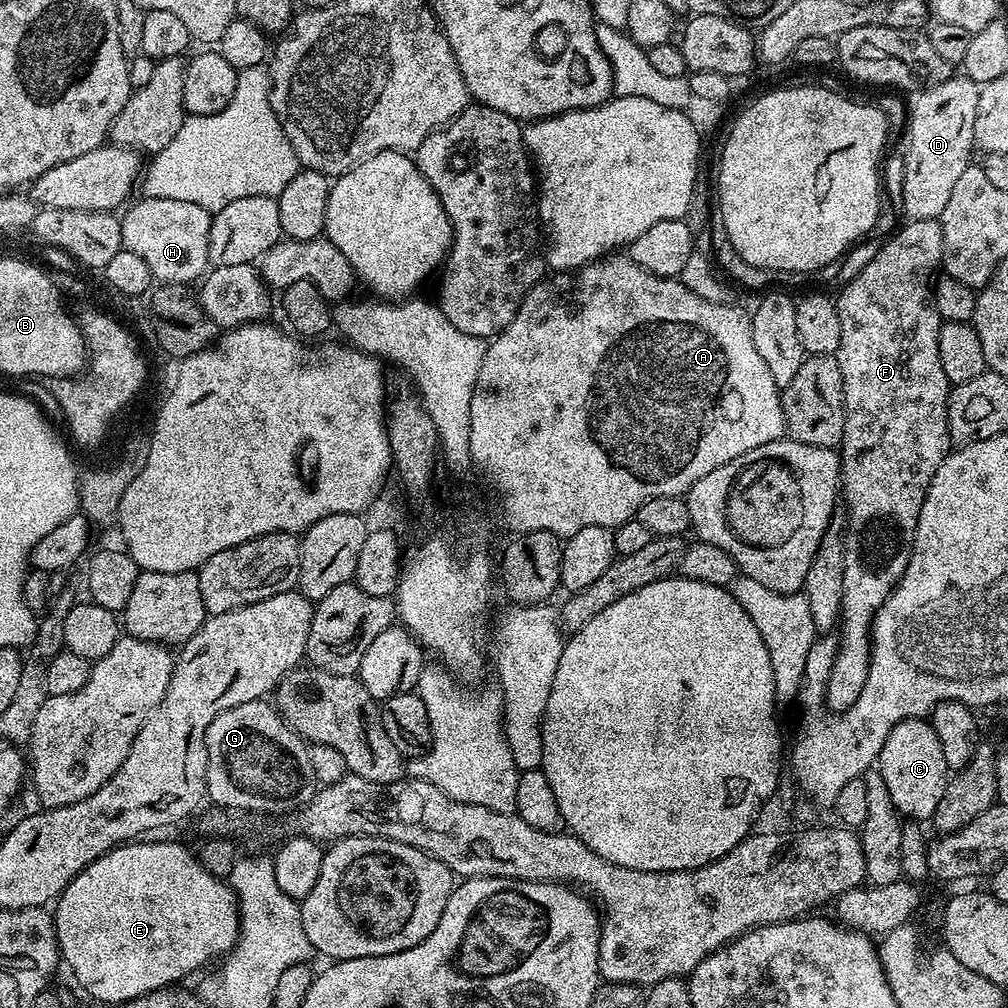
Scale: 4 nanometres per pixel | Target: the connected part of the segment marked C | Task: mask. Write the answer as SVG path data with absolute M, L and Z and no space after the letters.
M909 718L890 730L880 751L878 771L901 817L912 822L931 821L946 791L950 769L946 766L946 754L942 754L942 742L938 742L938 734L934 734L927 719Z

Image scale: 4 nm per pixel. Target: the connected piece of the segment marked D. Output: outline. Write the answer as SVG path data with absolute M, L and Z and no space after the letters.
M956 74L949 78L946 82L935 84L933 88L926 88L923 92L915 93L911 97L910 103L907 105L907 123L906 135L908 141L904 144L904 181L900 184L900 204L904 207L905 217L908 220L935 220L940 217L942 210L946 210L946 201L950 199L950 193L954 190L954 186L958 183L958 177L961 176L962 170L966 170L968 165L973 163L974 149L976 148L976 139L974 138L974 117L978 114L978 98L980 97L981 85L975 84L974 81L968 79L963 74Z

